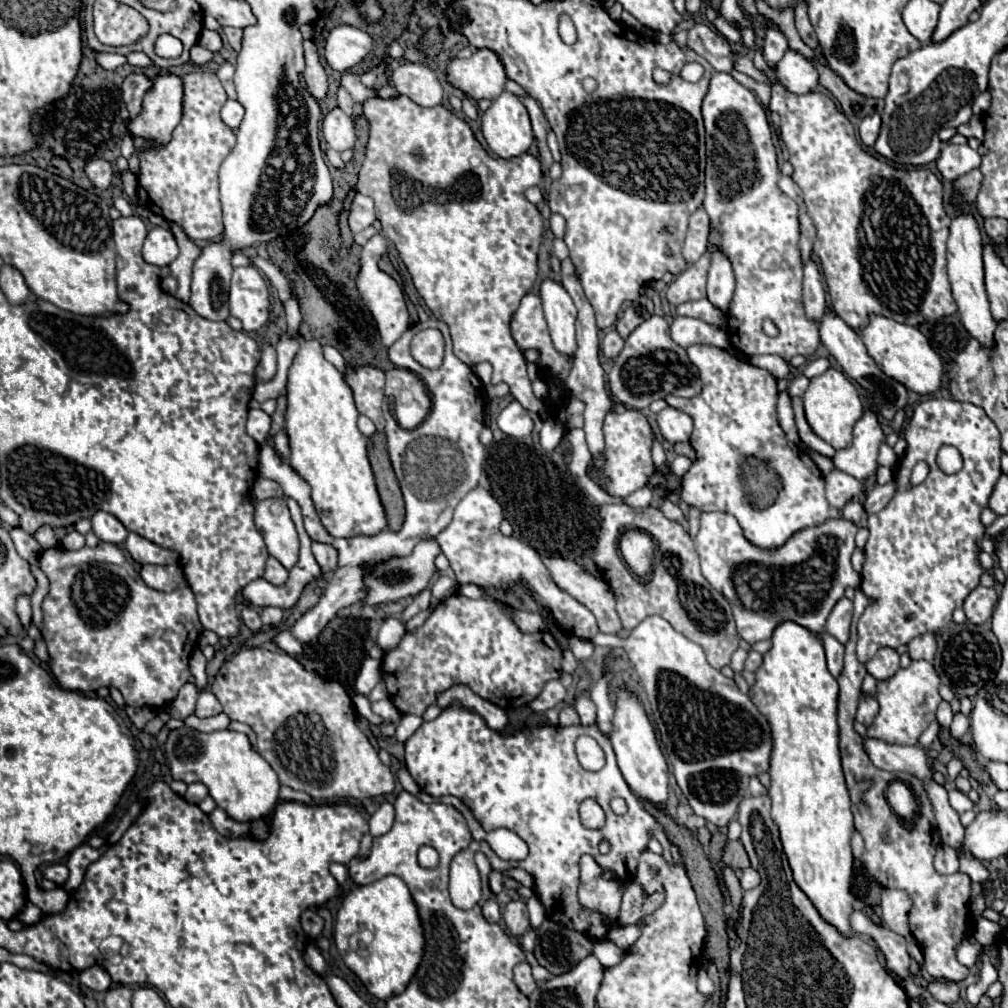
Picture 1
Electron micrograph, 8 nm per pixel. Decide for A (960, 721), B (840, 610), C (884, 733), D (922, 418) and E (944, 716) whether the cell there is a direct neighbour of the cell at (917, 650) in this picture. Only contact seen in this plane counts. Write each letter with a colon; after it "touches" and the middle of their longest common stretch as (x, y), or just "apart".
A: apart
B: apart
C: touches (923, 659)
D: touches (921, 635)
E: apart

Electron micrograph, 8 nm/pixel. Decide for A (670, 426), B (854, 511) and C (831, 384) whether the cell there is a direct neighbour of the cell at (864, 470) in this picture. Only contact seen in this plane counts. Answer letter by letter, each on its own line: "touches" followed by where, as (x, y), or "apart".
A: apart
B: apart
C: touches (851, 434)

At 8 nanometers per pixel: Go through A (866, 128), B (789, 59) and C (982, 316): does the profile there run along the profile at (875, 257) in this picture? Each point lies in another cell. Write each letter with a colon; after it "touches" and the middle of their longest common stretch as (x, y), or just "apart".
A: touches (858, 136)
B: touches (794, 93)
C: touches (947, 269)

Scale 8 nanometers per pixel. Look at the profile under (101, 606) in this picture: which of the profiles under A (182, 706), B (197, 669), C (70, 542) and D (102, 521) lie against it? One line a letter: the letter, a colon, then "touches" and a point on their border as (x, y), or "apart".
A: touches (178, 692)
B: touches (188, 661)
C: touches (71, 550)
D: touches (111, 543)

